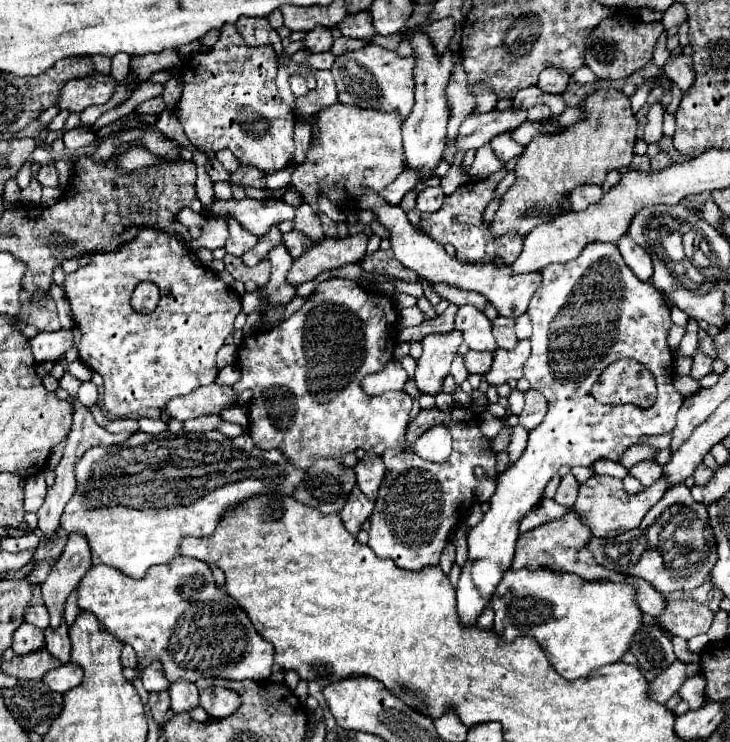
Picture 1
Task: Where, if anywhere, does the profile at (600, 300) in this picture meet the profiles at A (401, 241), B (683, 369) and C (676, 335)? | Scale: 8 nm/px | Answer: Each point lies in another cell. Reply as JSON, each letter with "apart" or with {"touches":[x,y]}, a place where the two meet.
{"A":{"touches":[534,291]},"B":{"touches":[673,366]},"C":{"touches":[666,341]}}

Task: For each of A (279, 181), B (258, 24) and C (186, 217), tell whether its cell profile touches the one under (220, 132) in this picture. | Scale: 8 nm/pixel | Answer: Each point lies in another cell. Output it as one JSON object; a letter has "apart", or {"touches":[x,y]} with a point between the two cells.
{"A":{"touches":[279,170]},"B":{"touches":[252,45]},"C":"apart"}

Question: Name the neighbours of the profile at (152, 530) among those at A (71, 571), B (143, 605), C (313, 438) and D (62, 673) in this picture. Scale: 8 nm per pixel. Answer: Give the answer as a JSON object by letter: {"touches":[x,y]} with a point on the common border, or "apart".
{"A":{"touches":[86,544]},"B":{"touches":[129,575]},"C":{"touches":[275,449]},"D":"apart"}

